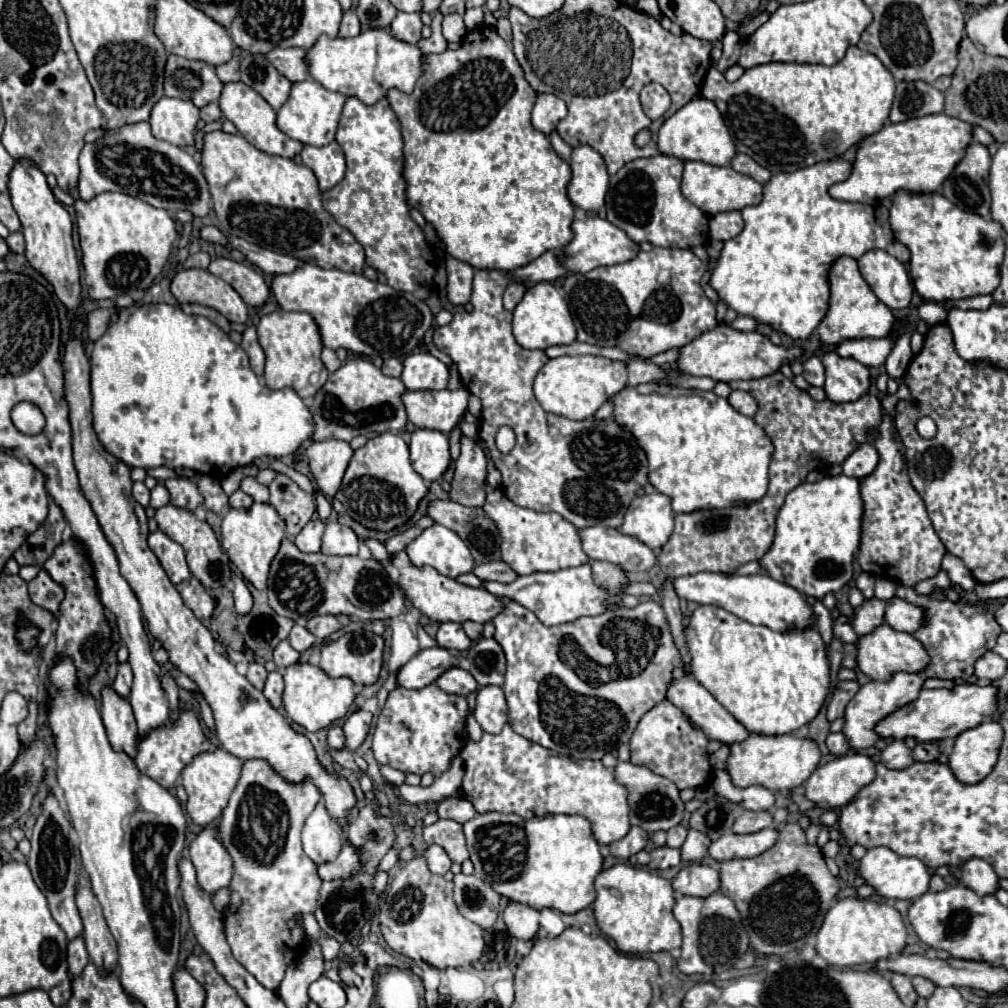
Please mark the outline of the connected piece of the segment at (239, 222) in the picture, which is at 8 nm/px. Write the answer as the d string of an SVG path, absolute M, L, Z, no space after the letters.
M214 131L204 137L202 165L224 233L282 255L314 261L326 269L362 273L366 263L362 245L322 207L318 181L306 165L266 155L240 133L228 135L224 131Z

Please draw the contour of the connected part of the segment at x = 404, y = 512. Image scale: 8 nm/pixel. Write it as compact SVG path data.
M382 433L354 451L336 499L360 525L376 531L392 531L412 519L426 493L428 483L412 469L406 441L396 433Z

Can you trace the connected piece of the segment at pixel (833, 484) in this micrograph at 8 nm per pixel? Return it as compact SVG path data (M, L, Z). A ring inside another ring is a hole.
M836 475L836 477L824 477L814 483L800 483L794 491L786 495L786 501L776 517L776 535L770 551L760 559L760 565L766 569L766 573L782 581L802 595L812 595L816 599L822 599L826 593L836 593L844 585L848 585L854 577L854 559L860 549L860 537L862 537L862 517L864 517L864 505L860 497L860 481L854 477Z

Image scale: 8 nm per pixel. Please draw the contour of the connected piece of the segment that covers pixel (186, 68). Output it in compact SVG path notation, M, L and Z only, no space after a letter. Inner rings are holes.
M170 55L164 71L164 95L176 99L188 99L198 109L208 103L216 103L224 83L218 79L214 67Z

